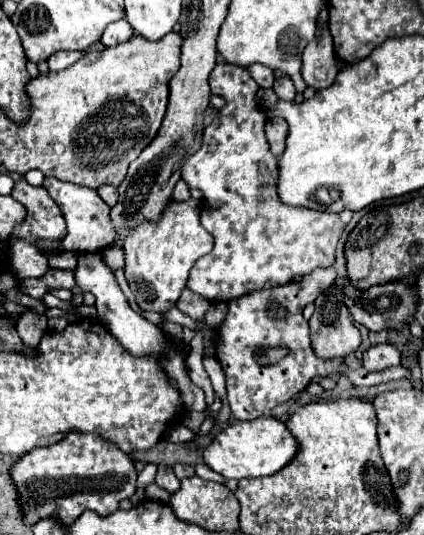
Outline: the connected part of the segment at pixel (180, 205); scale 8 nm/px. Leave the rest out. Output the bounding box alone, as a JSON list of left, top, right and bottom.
[122,201,214,313]

